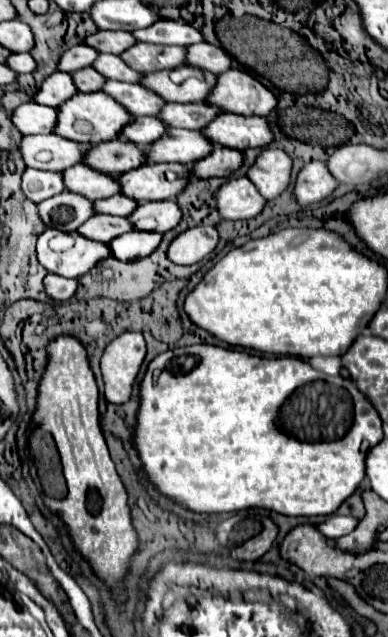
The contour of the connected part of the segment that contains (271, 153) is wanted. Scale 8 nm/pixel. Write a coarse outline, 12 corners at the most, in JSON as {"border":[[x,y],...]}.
{"border":[[264,148],[246,176],[266,200],[290,184],[292,160]]}

